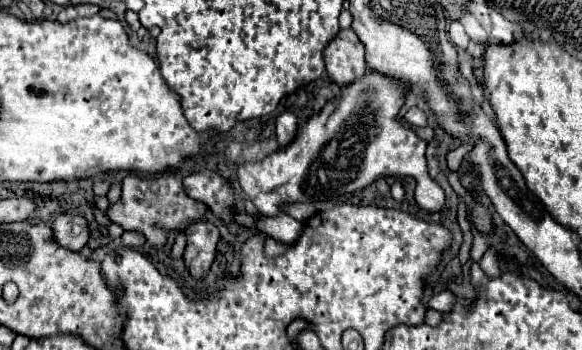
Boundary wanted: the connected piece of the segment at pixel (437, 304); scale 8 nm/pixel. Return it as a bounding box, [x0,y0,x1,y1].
[430,290,456,314]

